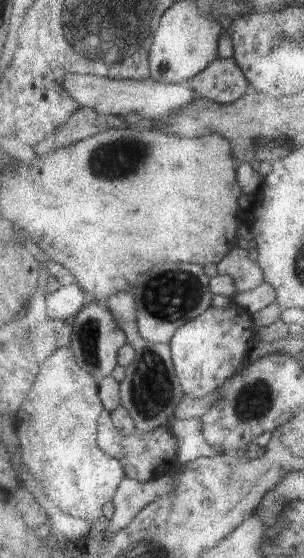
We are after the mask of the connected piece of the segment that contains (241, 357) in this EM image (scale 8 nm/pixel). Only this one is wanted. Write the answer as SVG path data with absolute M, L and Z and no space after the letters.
M238 305L230 309L211 307L197 320L187 323L171 343L173 360L185 394L200 399L226 387L238 372L250 365L250 352L259 342L255 316L241 310Z

